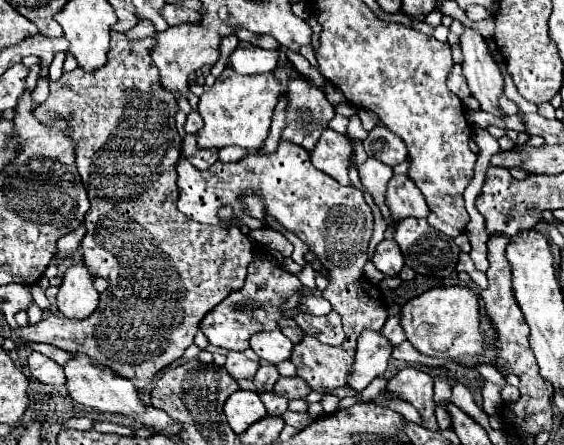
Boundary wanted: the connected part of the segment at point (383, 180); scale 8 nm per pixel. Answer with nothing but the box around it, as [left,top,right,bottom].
[359,158,397,226]

